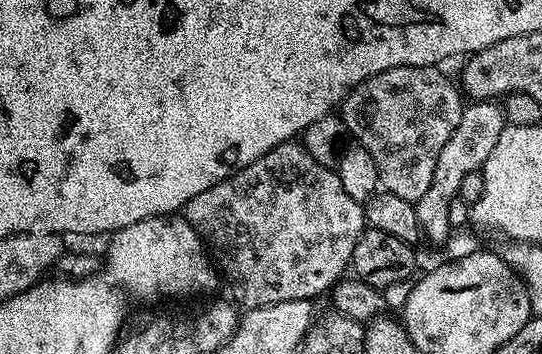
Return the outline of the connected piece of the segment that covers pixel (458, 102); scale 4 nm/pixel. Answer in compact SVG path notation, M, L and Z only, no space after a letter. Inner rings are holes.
M435 66L390 68L359 83L352 92L347 93L341 105L344 129L348 133L352 132L357 143L365 146L369 154L373 154L380 185L397 198L414 202L421 198L421 194L425 194L425 190L429 190L429 182L433 182L433 170L437 170L437 157L440 156L445 142L449 142L453 130L457 130L457 122L461 122L465 107L464 97L456 81L454 84L445 73L439 71L443 70Z

